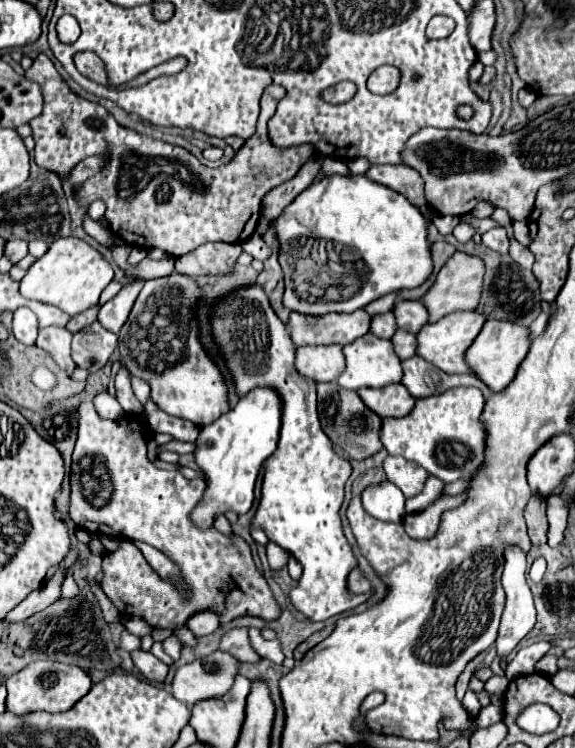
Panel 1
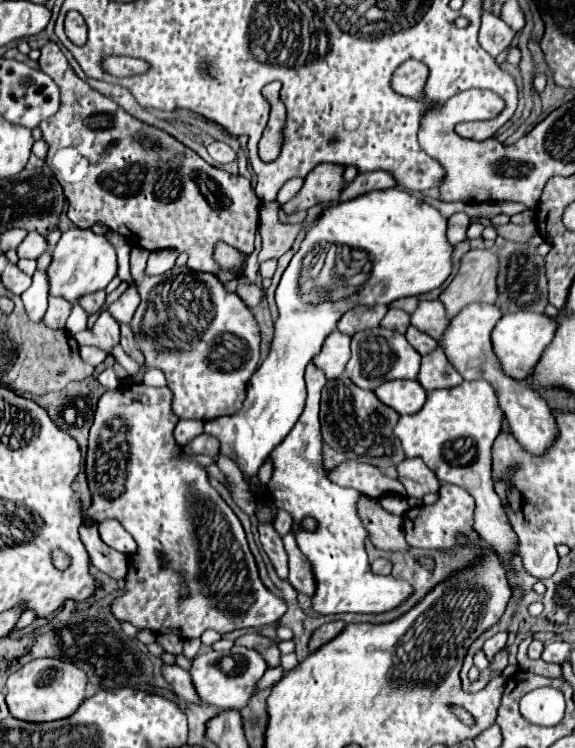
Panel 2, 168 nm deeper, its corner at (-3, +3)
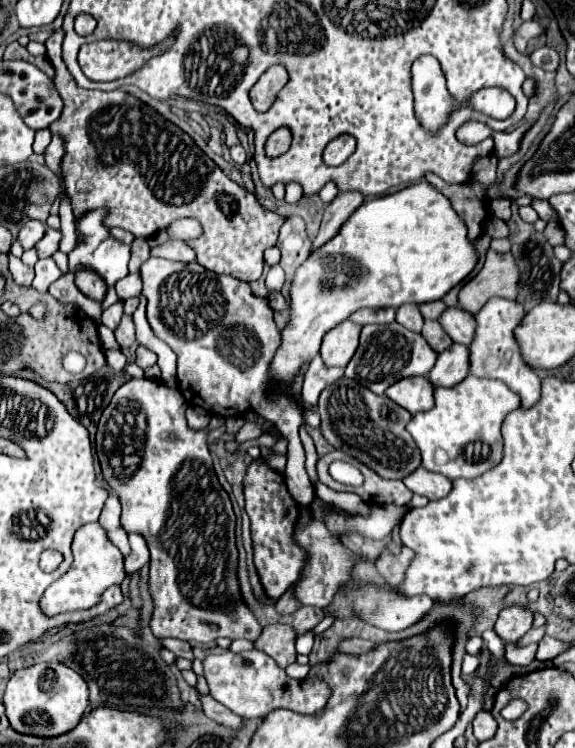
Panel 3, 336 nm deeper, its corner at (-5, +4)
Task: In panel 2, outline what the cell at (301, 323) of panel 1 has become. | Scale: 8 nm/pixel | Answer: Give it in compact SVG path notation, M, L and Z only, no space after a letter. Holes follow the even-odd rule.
M356 306L342 316L342 320L338 322L338 330L352 336L366 328L374 328L380 324L386 310L386 306Z

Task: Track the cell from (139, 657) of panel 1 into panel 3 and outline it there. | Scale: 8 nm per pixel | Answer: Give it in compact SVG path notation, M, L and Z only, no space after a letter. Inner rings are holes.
M198 695L200 703L202 703L202 711L206 713L206 717L214 719L220 725L226 725L230 729L238 729L242 725L242 717L232 715L232 711L228 711L228 707L224 707L222 703L218 703L216 699L212 699L210 695Z

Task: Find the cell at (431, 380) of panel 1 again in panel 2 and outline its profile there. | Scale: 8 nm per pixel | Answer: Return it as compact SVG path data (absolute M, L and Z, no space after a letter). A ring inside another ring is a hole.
M436 348L434 352L426 354L422 358L422 368L418 374L418 382L424 386L424 390L436 390L436 388L454 388L464 378L456 372L456 368L448 362L442 348Z

